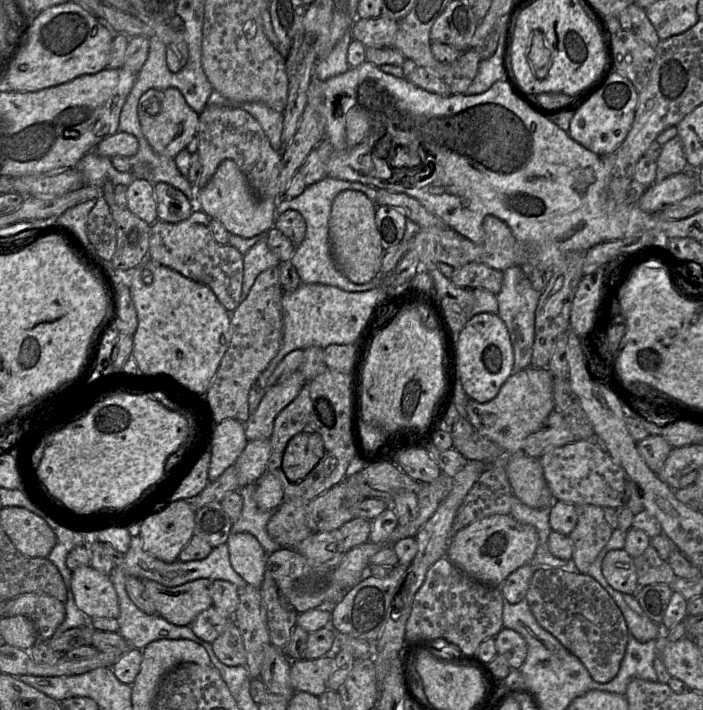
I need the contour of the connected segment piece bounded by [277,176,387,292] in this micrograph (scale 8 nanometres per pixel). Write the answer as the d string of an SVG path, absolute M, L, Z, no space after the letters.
M330 176L307 186L304 192L295 198L282 198L277 201L278 215L283 214L287 210L296 210L301 213L306 221L306 235L304 240L296 248L294 255L289 261L296 268L300 280L304 284L329 285L347 292L363 292L375 288L387 288L382 281L383 274L376 276L366 284L355 284L338 270L334 262L330 244L329 219L334 198L344 190L361 191L375 203L376 188L360 182L336 179Z

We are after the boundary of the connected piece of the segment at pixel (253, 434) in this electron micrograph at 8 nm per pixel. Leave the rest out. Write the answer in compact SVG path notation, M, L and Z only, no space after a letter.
M296 370L281 383L269 387L256 411L249 416L245 423L245 435L247 440L254 441L270 439L277 415L297 397L306 383L306 379L302 373L299 370Z

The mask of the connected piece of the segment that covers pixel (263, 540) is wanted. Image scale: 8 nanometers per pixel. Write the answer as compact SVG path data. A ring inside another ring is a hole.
M256 483L239 487L238 490L243 497L243 508L240 517L232 523L234 533L248 532L255 536L266 554L281 548L275 543L267 532L267 523L274 511L263 511L256 505L254 493Z

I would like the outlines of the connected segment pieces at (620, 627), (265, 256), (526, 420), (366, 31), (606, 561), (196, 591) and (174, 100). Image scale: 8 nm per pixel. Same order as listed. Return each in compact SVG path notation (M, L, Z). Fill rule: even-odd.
M541 566L535 569L525 599L539 625L579 658L594 681L607 683L616 677L626 652L628 627L617 604L594 578L572 568Z
M266 239L257 242L243 255L244 276L241 302L248 296L258 275L270 267L278 266L278 257L270 250Z
M530 366L524 370L512 373L501 386L497 396L489 402L479 403L469 398L467 402L468 421L474 430L508 453L523 451L524 440L543 426L548 415L553 410L553 375L548 368L534 368Z
M357 18L351 27L352 38L365 47L392 47L398 22L389 18Z
M624 549L610 550L602 561L602 574L612 588L622 594L633 595L637 572L632 558Z
M141 579L157 614L168 622L186 626L212 606L212 580L196 579L180 586L168 587L156 581Z
M176 88L149 89L139 99L138 117L143 135L159 155L175 158L197 134L199 114L186 103Z

